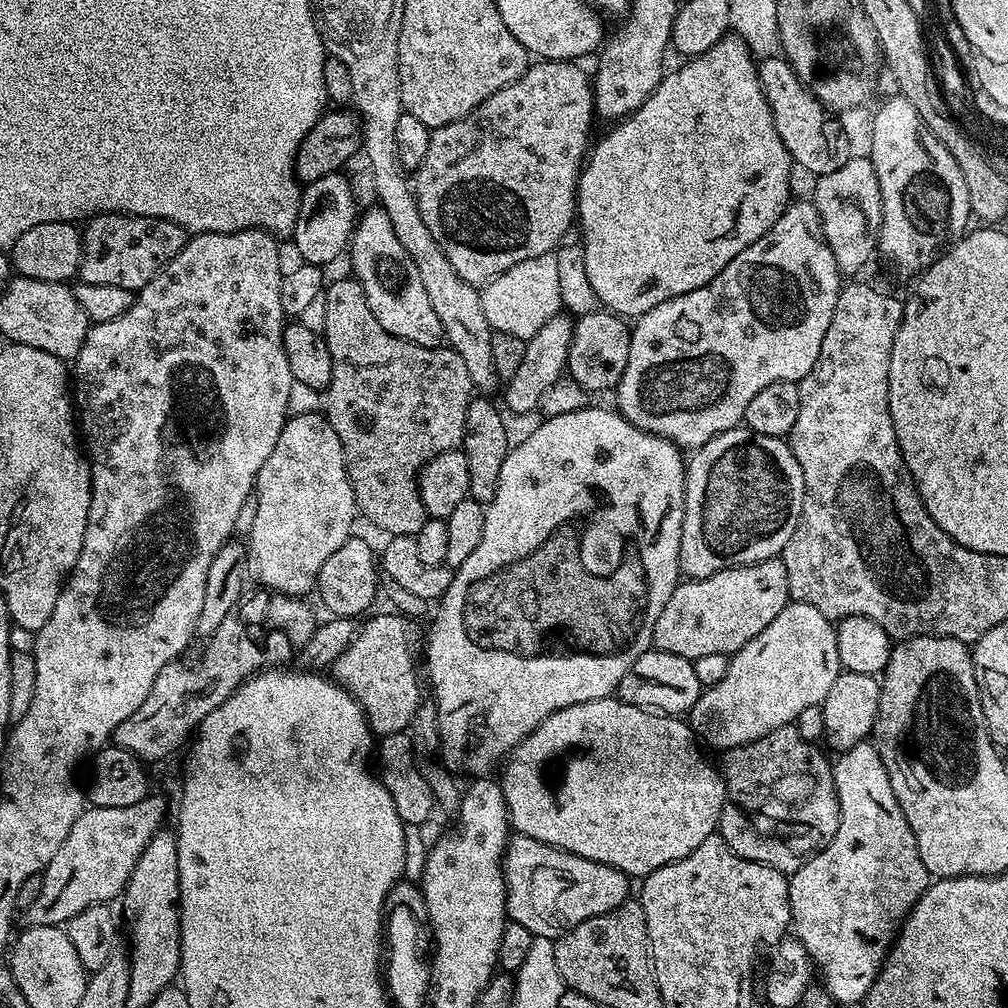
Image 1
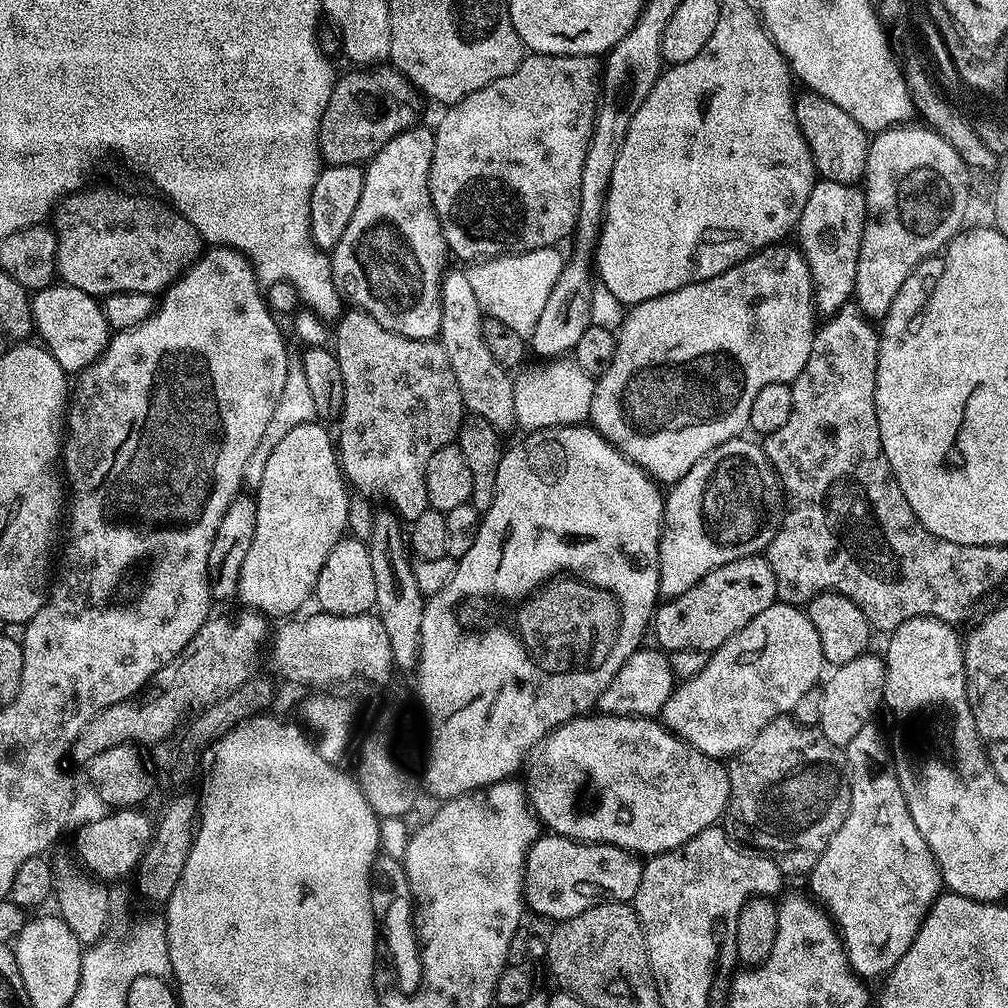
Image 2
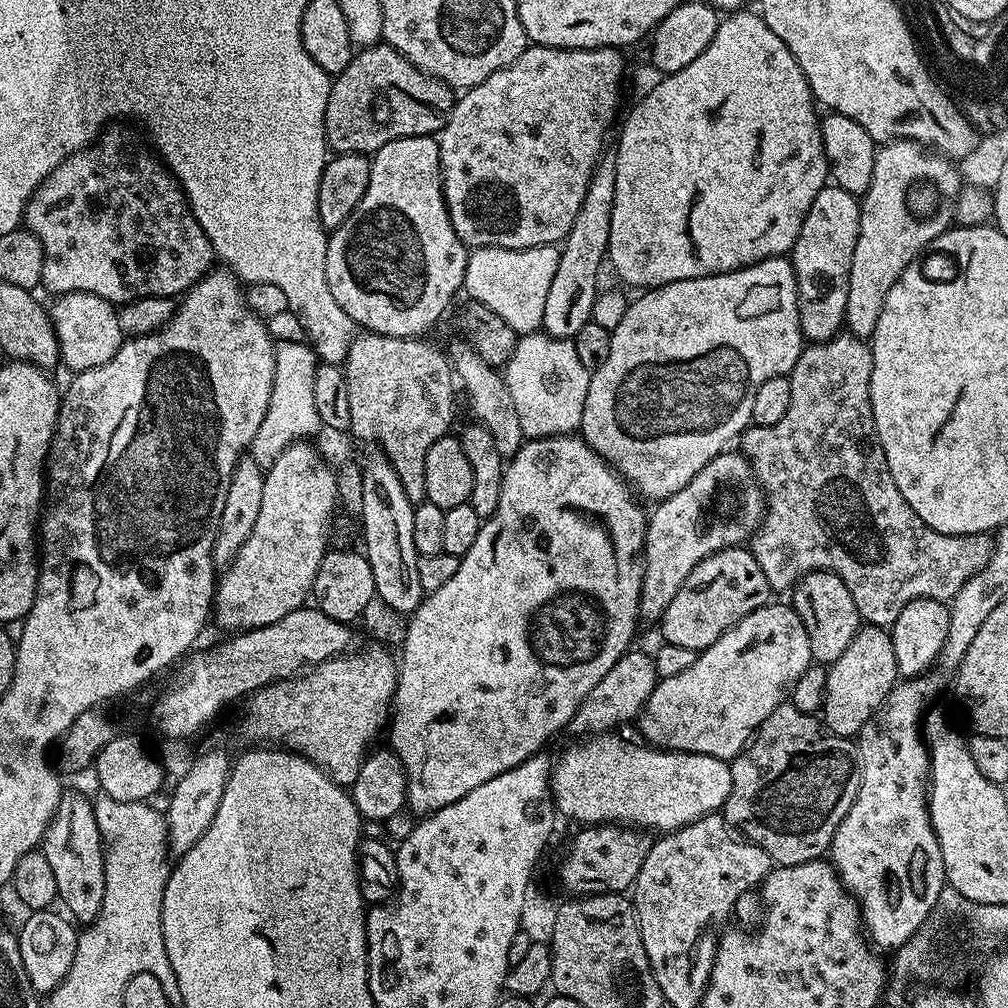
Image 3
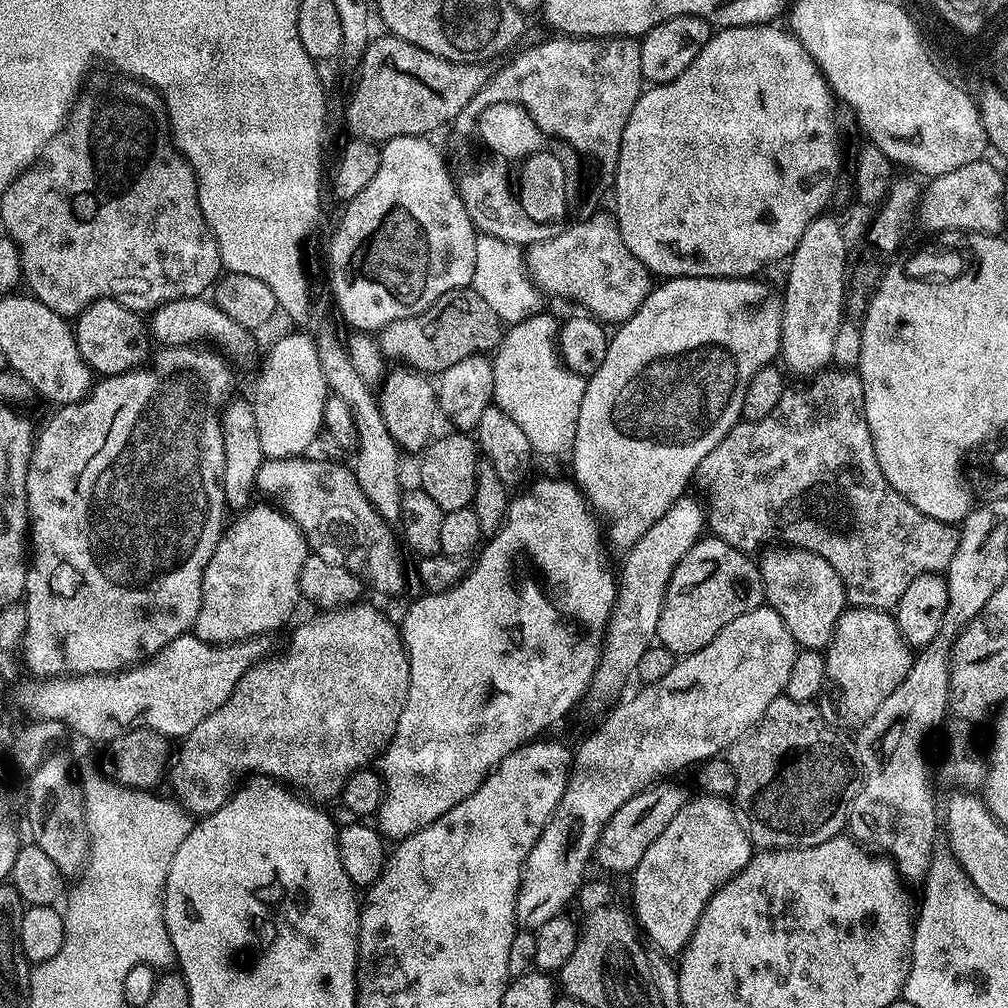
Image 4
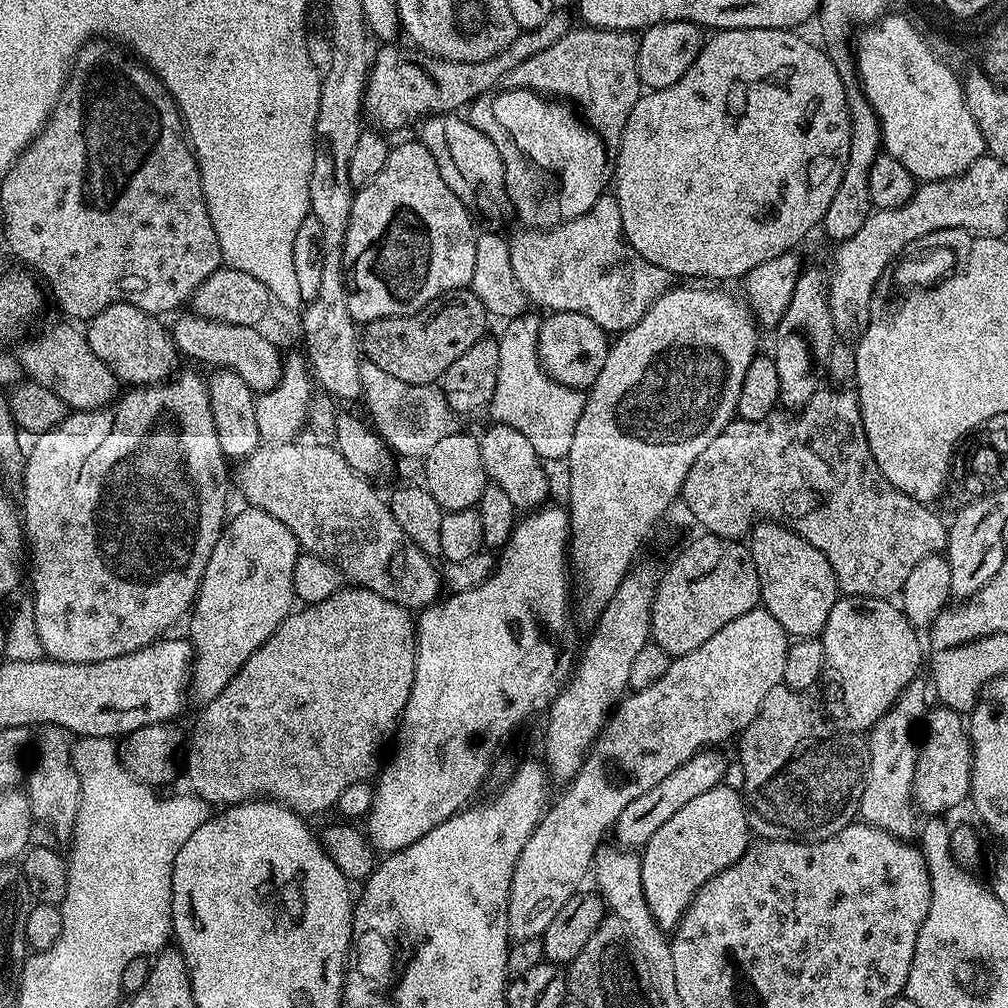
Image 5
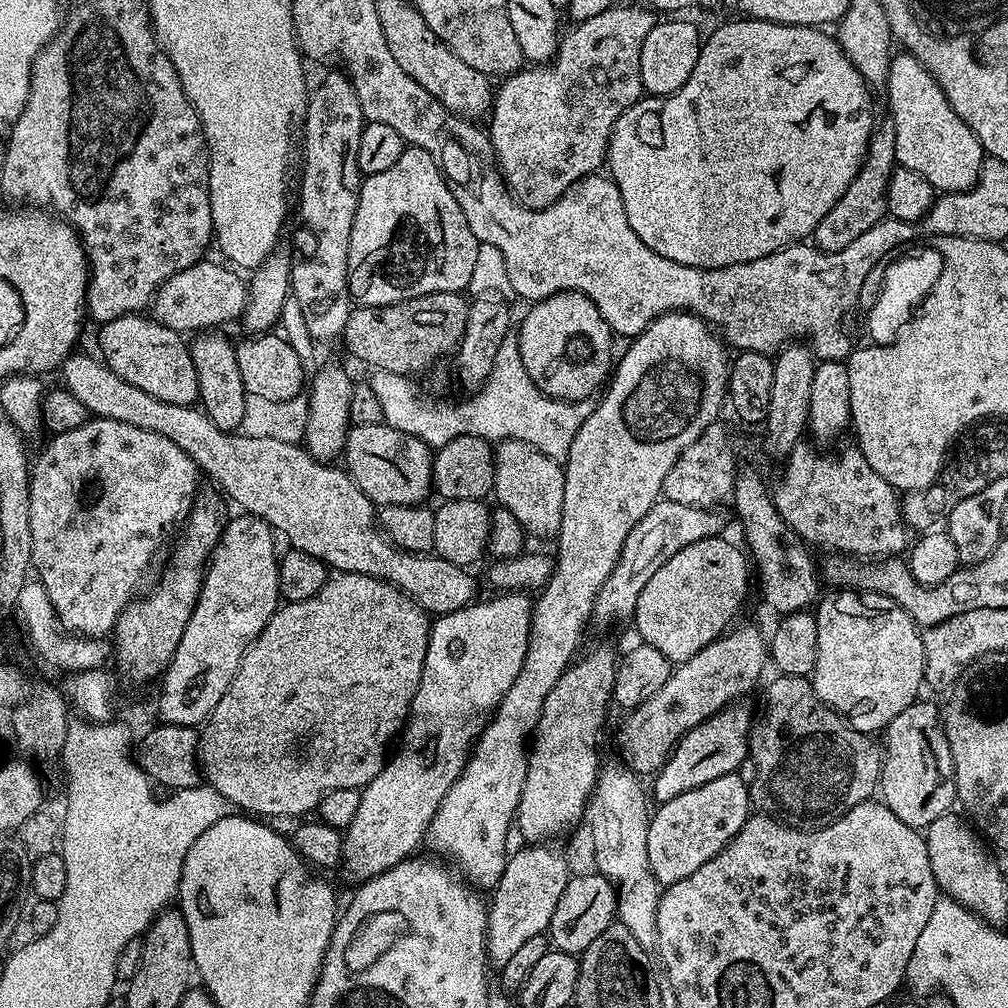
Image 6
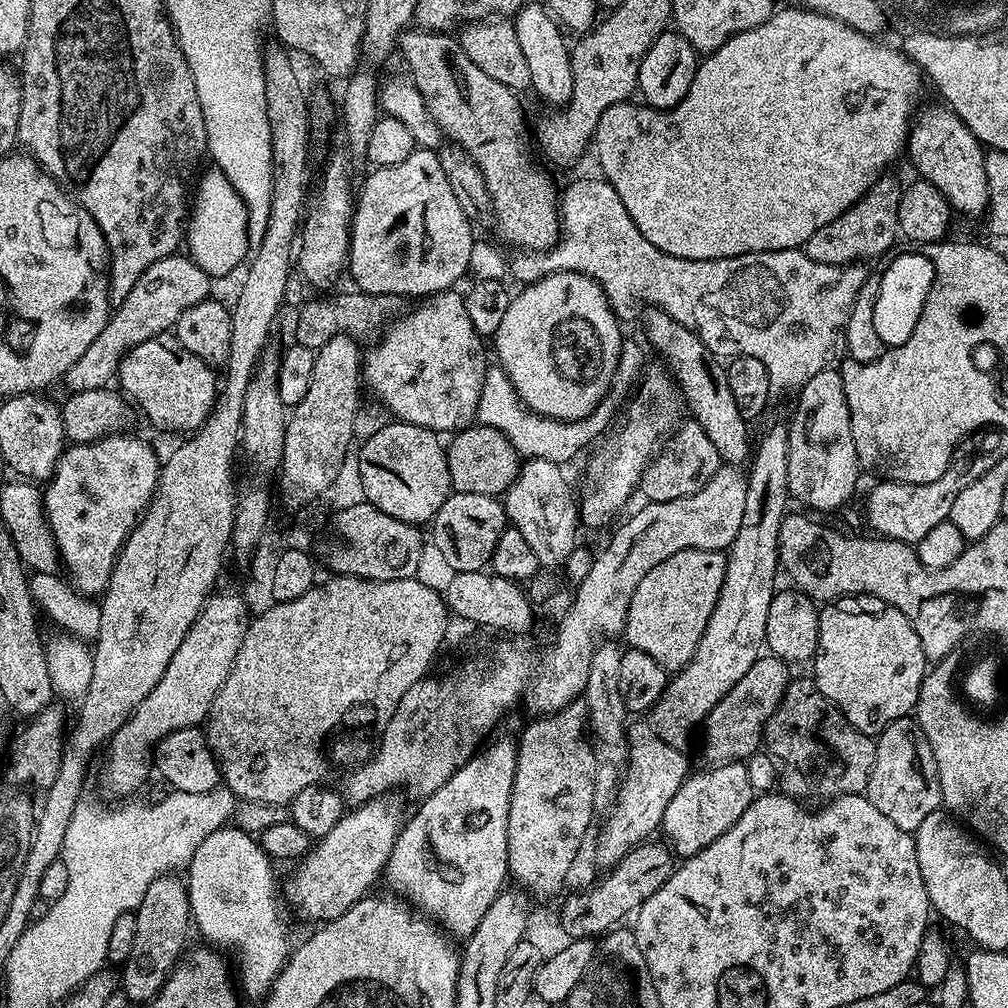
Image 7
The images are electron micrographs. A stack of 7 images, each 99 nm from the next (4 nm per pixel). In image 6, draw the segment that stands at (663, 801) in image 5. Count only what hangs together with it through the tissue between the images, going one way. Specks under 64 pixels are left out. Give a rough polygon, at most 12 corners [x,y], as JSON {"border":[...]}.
{"border":[[729,704],[680,737],[650,792],[663,802],[737,773],[754,711]]}

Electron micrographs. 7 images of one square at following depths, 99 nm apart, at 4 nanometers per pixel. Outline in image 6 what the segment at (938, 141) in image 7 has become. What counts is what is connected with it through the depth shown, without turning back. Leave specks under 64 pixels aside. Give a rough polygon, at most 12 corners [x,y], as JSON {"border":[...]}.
{"border":[[893,55],[896,163],[968,192],[986,153],[918,58]]}

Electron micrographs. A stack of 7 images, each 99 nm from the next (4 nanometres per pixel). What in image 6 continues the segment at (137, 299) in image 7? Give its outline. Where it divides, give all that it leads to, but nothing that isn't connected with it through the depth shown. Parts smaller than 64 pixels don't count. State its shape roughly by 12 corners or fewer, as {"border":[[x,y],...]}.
{"border":[[205,258],[160,285],[151,319],[181,334],[239,321],[248,285]]}

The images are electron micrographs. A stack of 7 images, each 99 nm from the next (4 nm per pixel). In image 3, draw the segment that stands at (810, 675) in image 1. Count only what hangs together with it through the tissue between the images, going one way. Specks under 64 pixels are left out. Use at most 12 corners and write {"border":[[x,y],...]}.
{"border":[[787,603],[746,614],[638,717],[733,761],[814,661]]}

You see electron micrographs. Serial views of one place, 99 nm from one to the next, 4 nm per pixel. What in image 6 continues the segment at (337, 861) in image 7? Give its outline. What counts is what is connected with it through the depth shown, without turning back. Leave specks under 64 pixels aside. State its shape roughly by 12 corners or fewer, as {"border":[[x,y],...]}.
{"border":[[531,595],[431,621],[404,745],[343,833],[356,882],[422,844],[522,670]]}

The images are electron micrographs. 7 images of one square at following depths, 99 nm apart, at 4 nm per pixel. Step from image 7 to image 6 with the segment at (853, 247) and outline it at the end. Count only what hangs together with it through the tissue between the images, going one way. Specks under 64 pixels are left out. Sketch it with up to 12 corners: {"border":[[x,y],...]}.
{"border":[[891,123],[873,127],[846,194],[818,222],[815,247],[841,252],[888,216],[897,166]]}

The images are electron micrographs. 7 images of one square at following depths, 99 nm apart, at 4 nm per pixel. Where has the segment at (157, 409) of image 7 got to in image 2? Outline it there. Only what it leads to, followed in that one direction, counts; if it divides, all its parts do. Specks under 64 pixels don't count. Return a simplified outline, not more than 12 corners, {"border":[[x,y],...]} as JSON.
{"border":[[69,284],[39,289],[35,335],[65,374],[104,353],[97,297]]}

